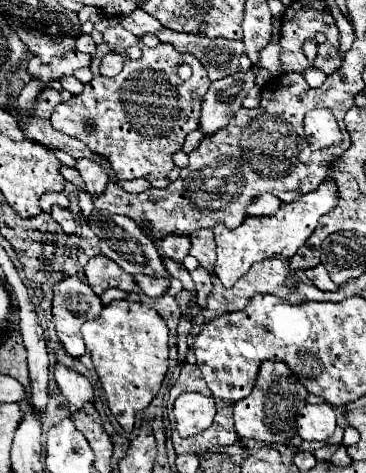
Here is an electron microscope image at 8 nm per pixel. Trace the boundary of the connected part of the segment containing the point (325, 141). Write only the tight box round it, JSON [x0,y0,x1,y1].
[304,109,342,151]

